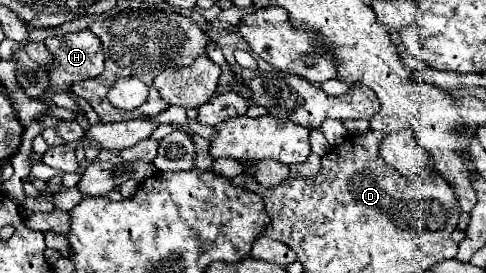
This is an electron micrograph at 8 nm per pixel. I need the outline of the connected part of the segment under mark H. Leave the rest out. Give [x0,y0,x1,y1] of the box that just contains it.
[44,30,104,92]

